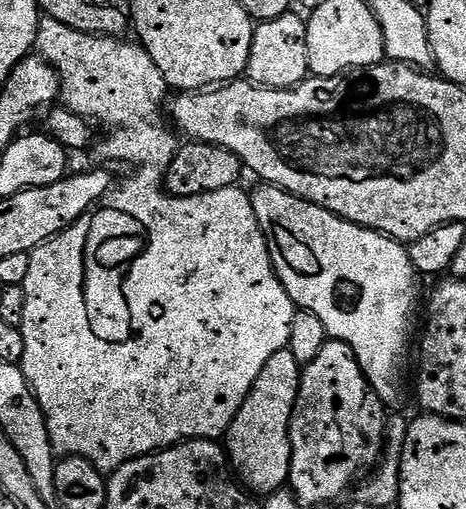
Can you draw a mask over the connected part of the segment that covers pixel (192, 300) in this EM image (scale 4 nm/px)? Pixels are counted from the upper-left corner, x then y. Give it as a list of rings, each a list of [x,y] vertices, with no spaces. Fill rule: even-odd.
[[[46,17],[39,20],[37,51],[59,72],[61,95],[66,106],[77,109],[78,114],[84,117],[92,117],[91,115],[98,113],[99,107],[104,107],[107,110],[103,115],[104,121],[109,126],[116,127],[116,131],[107,139],[108,157],[120,159],[123,163],[132,163],[139,168],[120,187],[118,184],[108,191],[106,197],[101,200],[101,205],[86,211],[69,229],[30,252],[29,277],[25,277],[23,282],[25,317],[21,330],[25,337],[25,353],[21,366],[23,376],[37,397],[39,408],[47,422],[52,452],[59,457],[76,455],[87,459],[98,471],[104,473],[113,473],[131,459],[139,459],[142,455],[174,447],[189,439],[222,440],[231,427],[231,422],[237,417],[241,405],[249,397],[257,377],[261,377],[261,369],[265,369],[269,357],[273,357],[273,353],[278,351],[287,350],[289,329],[293,325],[293,317],[297,310],[285,285],[281,285],[279,274],[276,273],[271,260],[268,240],[257,221],[257,213],[253,213],[253,201],[246,190],[242,191],[242,186],[187,197],[173,196],[164,190],[167,171],[181,146],[180,140],[175,140],[176,132],[169,126],[164,115],[169,88],[161,69],[157,69],[153,57],[149,57],[147,50],[138,42],[126,43],[127,41],[123,37],[81,33],[77,29],[69,29],[69,25],[61,25],[61,21],[53,21]],[[98,91],[104,91],[107,99],[99,95],[95,99],[96,104],[91,103],[87,95],[95,95]]]

